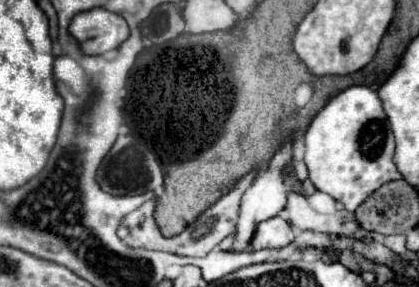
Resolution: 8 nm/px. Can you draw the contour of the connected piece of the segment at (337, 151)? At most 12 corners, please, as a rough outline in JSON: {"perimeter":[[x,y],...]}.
{"perimeter":[[377,93],[335,95],[305,133],[313,185],[355,211],[403,179]]}

